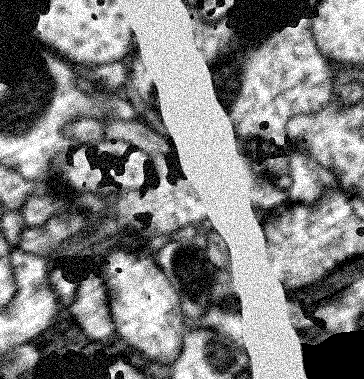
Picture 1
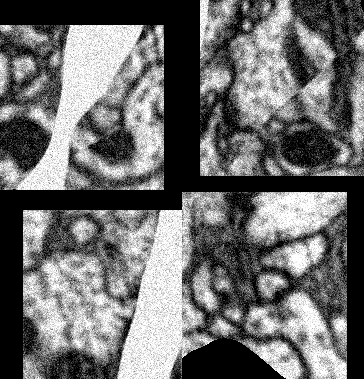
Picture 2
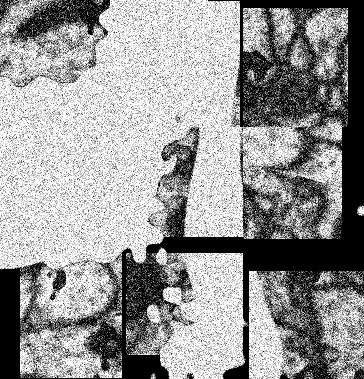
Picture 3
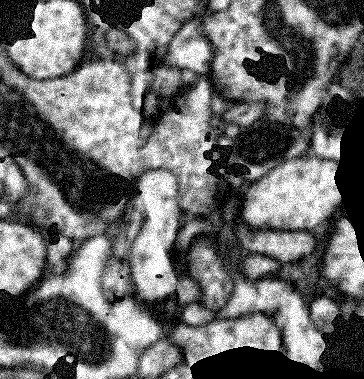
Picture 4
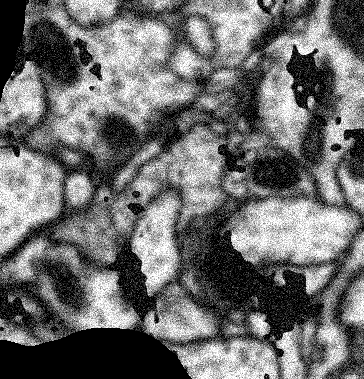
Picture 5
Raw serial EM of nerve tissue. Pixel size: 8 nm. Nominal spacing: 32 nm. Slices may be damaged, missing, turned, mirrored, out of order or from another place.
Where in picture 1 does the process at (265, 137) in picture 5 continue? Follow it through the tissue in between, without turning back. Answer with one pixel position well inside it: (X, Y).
(218, 251)

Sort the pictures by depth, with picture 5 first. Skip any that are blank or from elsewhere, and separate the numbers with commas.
5, 3, 2, 1, 4

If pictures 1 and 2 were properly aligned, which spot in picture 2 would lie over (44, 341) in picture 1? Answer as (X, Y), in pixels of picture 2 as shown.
(327, 306)

